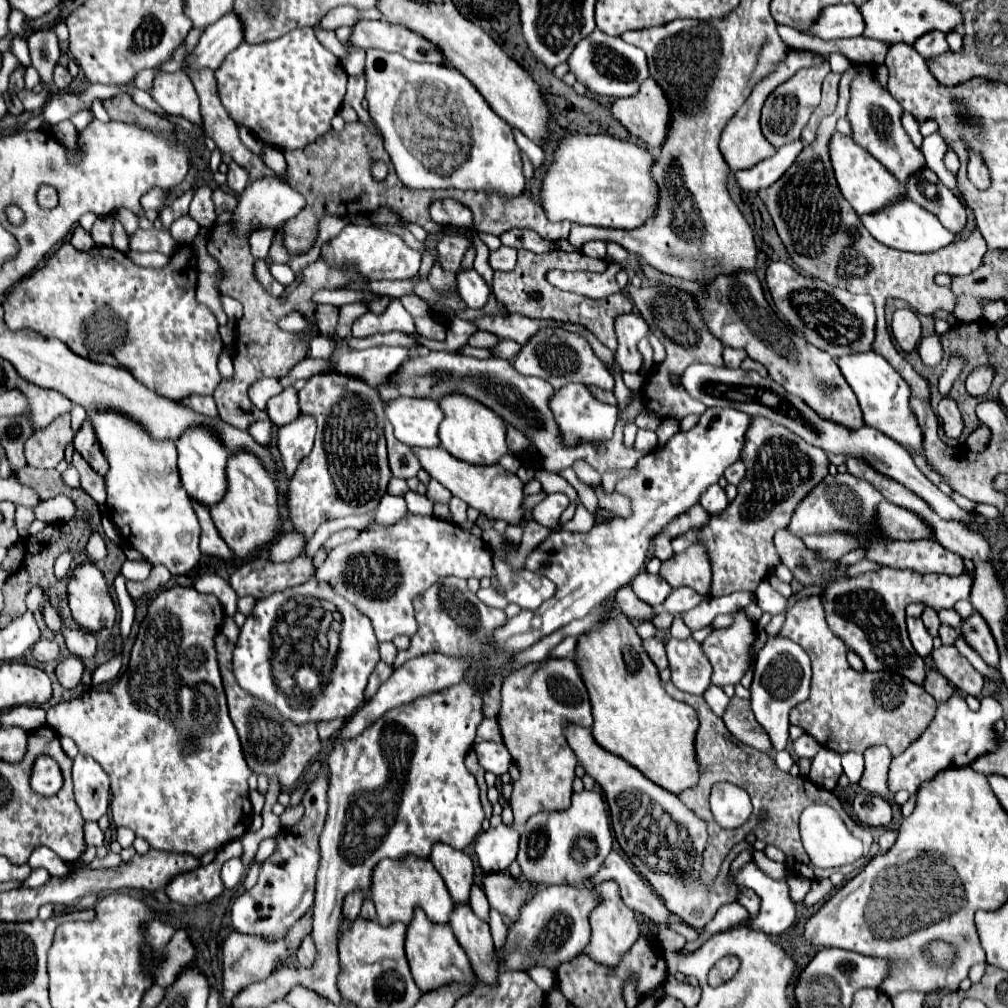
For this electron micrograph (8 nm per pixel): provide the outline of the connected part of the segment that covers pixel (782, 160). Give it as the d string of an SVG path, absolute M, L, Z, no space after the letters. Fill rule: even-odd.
M797 139L793 143L785 143L783 147L777 149L777 153L773 157L763 159L761 163L757 163L753 169L747 171L739 171L735 173L737 183L747 189L747 191L759 191L763 187L773 185L797 159L797 155L803 151L803 141Z

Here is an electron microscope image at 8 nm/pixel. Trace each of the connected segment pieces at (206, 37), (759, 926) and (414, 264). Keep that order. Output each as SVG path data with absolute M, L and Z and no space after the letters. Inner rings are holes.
M235 11L225 13L219 21L205 29L199 45L195 47L195 55L191 55L191 63L195 63L195 67L217 69L223 59L243 43L243 35L245 29L239 15L235 15Z
M753 861L745 863L739 871L727 875L727 881L739 887L749 887L761 897L761 911L749 919L749 927L768 935L780 935L796 921L795 903L789 897L789 887L781 879L773 879L763 873Z
M347 225L335 239L323 245L321 255L335 267L347 267L355 263L359 274L372 280L405 280L415 276L421 264L421 254L407 247L407 243L385 229L373 225Z

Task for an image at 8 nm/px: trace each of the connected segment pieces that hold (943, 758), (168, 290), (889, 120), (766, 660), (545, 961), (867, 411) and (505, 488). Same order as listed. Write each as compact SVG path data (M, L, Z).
M953 693L947 701L937 703L937 711L933 721L927 725L923 735L915 739L899 757L893 757L889 767L889 791L909 791L915 793L915 789L937 775L939 771L947 767L963 767L971 765L979 755L989 753L997 747L997 731L993 723L1001 719L1003 709L997 699L983 697L979 711L971 711L965 703L965 699L959 693Z
M63 243L49 257L47 265L35 269L31 275L27 275L25 279L21 279L11 287L1 307L5 311L5 325L11 331L31 329L41 333L43 337L55 337L63 341L75 355L81 355L89 361L129 369L135 375L135 379L139 379L153 391L159 391L159 395L163 397L169 395L171 399L185 399L191 395L213 395L213 391L221 381L217 369L217 359L219 353L223 351L223 341L217 331L219 325L211 309L203 303L197 303L195 289L197 289L197 259L191 245L179 245L167 267L145 269L137 267L127 255L123 255L115 247L95 247L83 253L77 251L71 243Z
M863 65L859 79L855 83L851 83L851 103L849 103L847 117L853 127L853 141L859 147L867 149L877 161L881 161L889 169L889 173L893 173L899 179L899 183L905 185L913 173L917 173L919 169L925 167L925 157L913 145L911 137L905 133L905 129L901 125L903 109L891 97L891 93L887 93L887 91L883 93L883 91L885 89L879 87L875 71L869 65Z
M779 635L769 637L765 647L759 651L755 661L755 675L751 683L751 709L759 725L771 737L775 751L785 749L789 741L789 711L809 697L811 683L811 661L809 655L789 639Z
M583 883L569 885L549 885L523 907L519 923L511 923L509 939L505 947L505 961L501 961L501 971L525 971L529 965L539 963L549 969L557 969L561 963L577 957L587 939L591 937L589 913L599 905L599 895Z
M863 353L863 355L845 355L839 357L839 369L851 389L855 391L861 411L863 411L863 421L865 425L885 433L893 441L897 441L905 449L917 451L925 463L929 465L923 449L923 431L917 423L917 417L913 415L909 407L909 397L911 397L911 387L909 383L883 359L879 353Z
M435 447L435 449L413 449L415 455L419 455L421 467L433 477L437 479L441 485L445 485L455 497L463 499L469 507L475 507L477 511L481 511L485 517L497 521L503 519L509 525L523 525L523 517L527 515L527 509L523 507L525 501L525 493L523 487L525 483L511 471L503 469L501 465L469 465L465 461L453 459L453 455L449 455L443 447Z

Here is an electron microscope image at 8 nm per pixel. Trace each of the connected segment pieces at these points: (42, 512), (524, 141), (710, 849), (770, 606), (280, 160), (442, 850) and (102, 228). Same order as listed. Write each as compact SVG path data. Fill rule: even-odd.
M59 495L39 502L33 511L35 518L45 523L67 523L75 517L76 508L69 498Z
M513 129L513 135L515 135L515 141L517 141L517 145L519 145L519 149L529 157L529 161L531 161L531 165L535 167L535 169L539 169L539 167L543 167L543 163L545 163L545 155L543 155L543 151L531 141L531 139L527 139L521 131L517 131L517 129Z
M671 681L665 683L665 691L667 691L673 699L679 699L679 701L691 705L691 707L697 711L699 723L701 723L701 725L699 725L699 731L697 731L697 741L695 741L697 759L699 759L699 765L701 765L701 779L699 779L699 785L697 785L697 787L683 791L683 795L679 795L679 799L707 823L707 829L709 829L709 835L711 835L709 841L707 841L707 851L705 851L705 855L703 855L703 873L701 873L703 879L711 881L715 875L713 875L713 873L705 873L705 871L711 871L709 865L719 865L719 863L727 857L729 849L731 849L733 845L737 845L739 841L743 841L749 833L755 833L759 841L765 841L767 845L775 845L777 849L781 849L781 851L787 855L787 869L789 869L789 873L793 873L793 875L805 875L805 873L803 873L803 867L809 867L809 869L813 871L811 877L815 877L815 879L829 877L833 871L819 871L817 867L811 867L811 861L809 861L809 857L805 855L805 849L803 849L801 837L799 837L799 815L801 815L801 811L803 811L807 805L813 805L813 803L825 803L825 805L835 807L835 811L839 811L839 813L843 815L843 819L847 819L847 825L855 831L855 835L859 835L859 839L863 839L863 845L865 845L867 851L869 851L869 847L871 847L871 843L873 843L873 835L869 833L867 827L861 827L859 823L855 823L855 821L847 815L847 811L843 809L841 801L835 799L831 791L817 789L815 795L809 797L809 793L807 793L807 779L803 779L803 777L791 777L789 773L779 771L777 765L775 765L775 761L773 761L773 757L767 755L767 753L757 753L755 757L751 757L751 755L725 731L725 727L723 727L725 723L709 709L709 705L705 703L703 697L691 695L691 693L683 693L683 691L679 691ZM719 781L727 781L727 783L733 783L733 785L745 789L745 791L749 793L751 801L753 801L753 807L755 807L753 817L757 817L757 813L759 813L757 809L763 807L763 809L767 809L767 813L769 813L767 821L765 821L763 825L759 825L759 827L757 827L757 823L759 823L757 819L749 819L749 821L745 821L745 823L743 823L741 827L737 827L737 829L723 829L723 827L719 827L719 825L713 821L713 815L711 815L711 809L709 809L709 793L711 793L711 787L713 787L713 783L719 783Z
M765 579L763 585L757 587L757 605L765 611L765 613L771 613L771 615L777 615L781 611L787 609L787 599L783 595L779 595L771 585L769 581Z
M264 146L263 153L260 155L263 162L279 176L284 176L287 164L283 153L274 147Z
M435 843L431 863L443 877L453 901L457 905L467 905L473 887L473 861L469 855L463 851L451 851L451 847L443 843Z
M100 216L94 223L91 235L96 246L112 246L113 216Z

